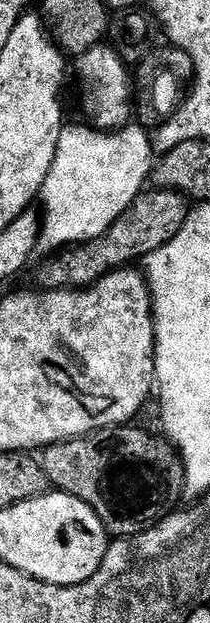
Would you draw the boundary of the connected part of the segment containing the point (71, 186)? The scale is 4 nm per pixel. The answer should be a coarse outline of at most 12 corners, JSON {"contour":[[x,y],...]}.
{"contour":[[64,125],[41,191],[55,248],[106,234],[153,169],[146,129]]}

